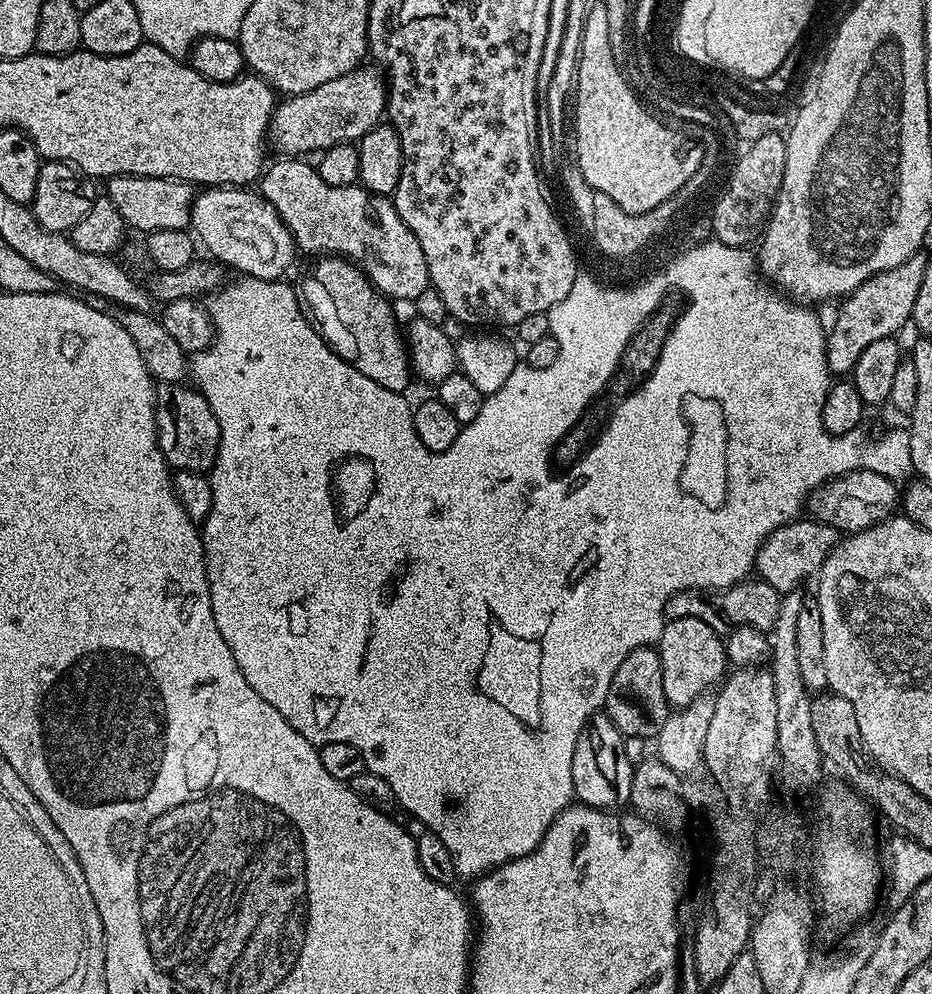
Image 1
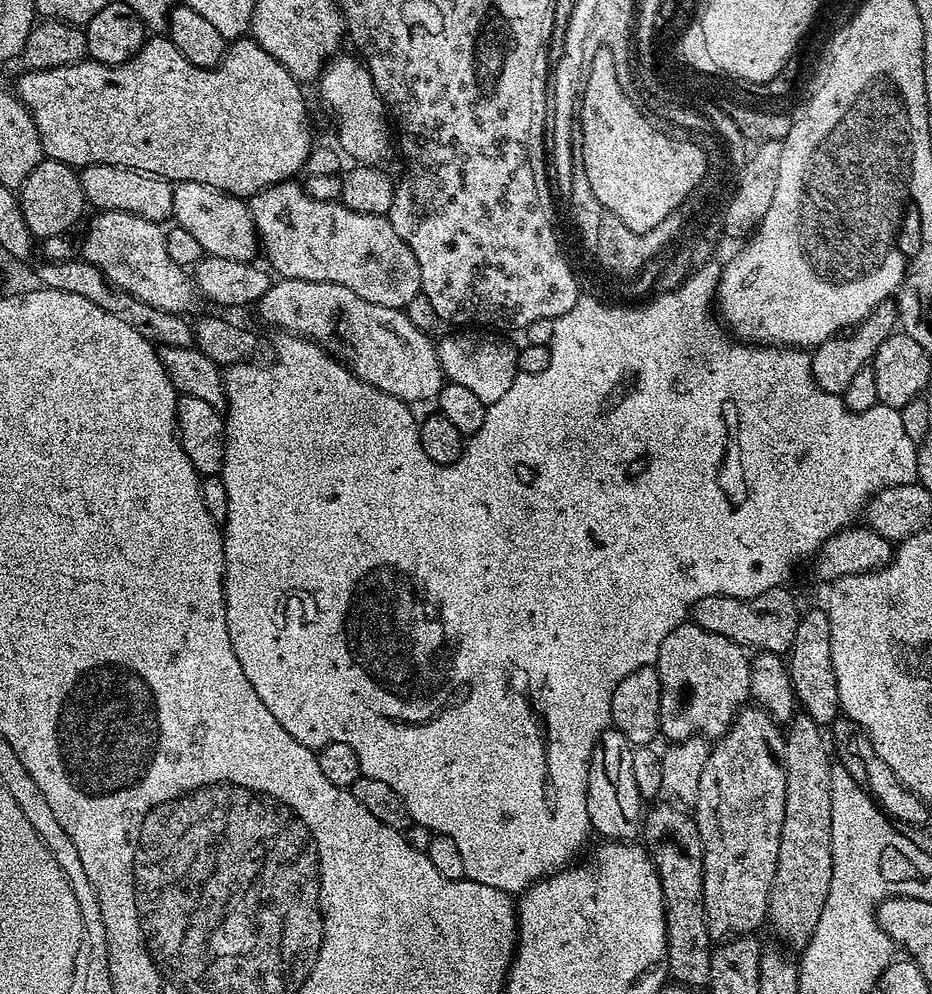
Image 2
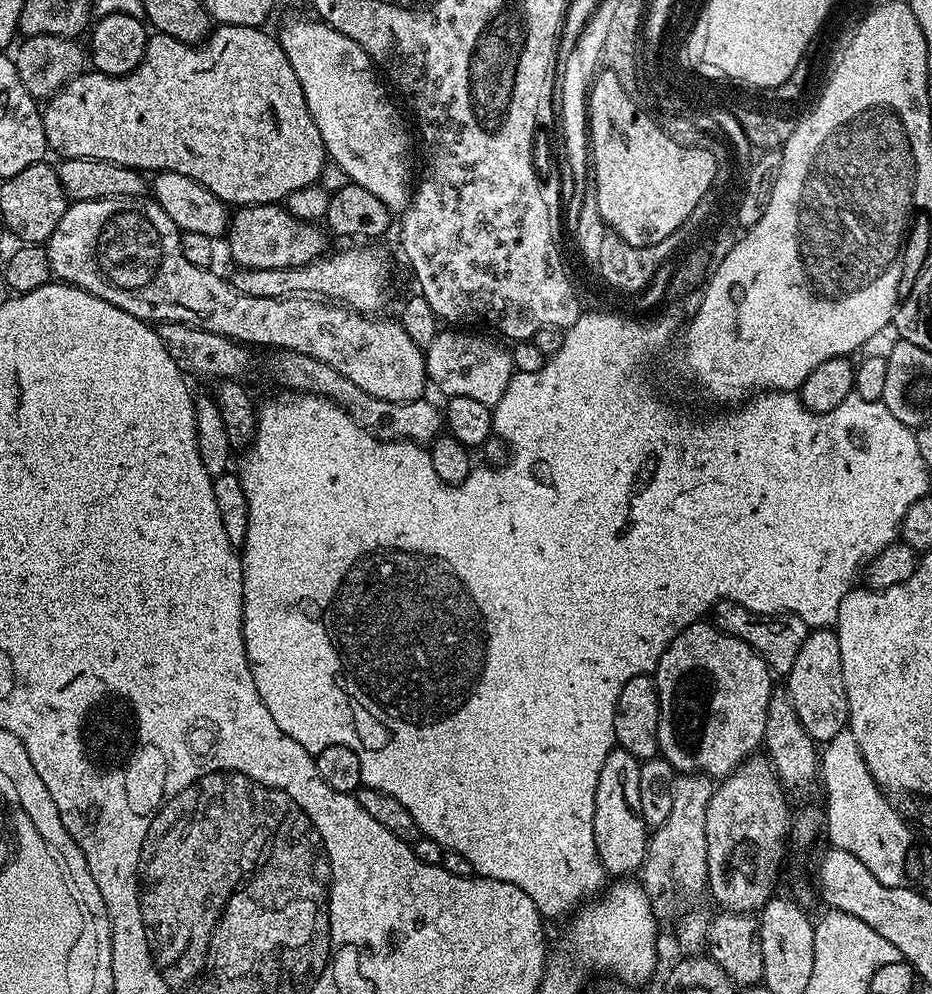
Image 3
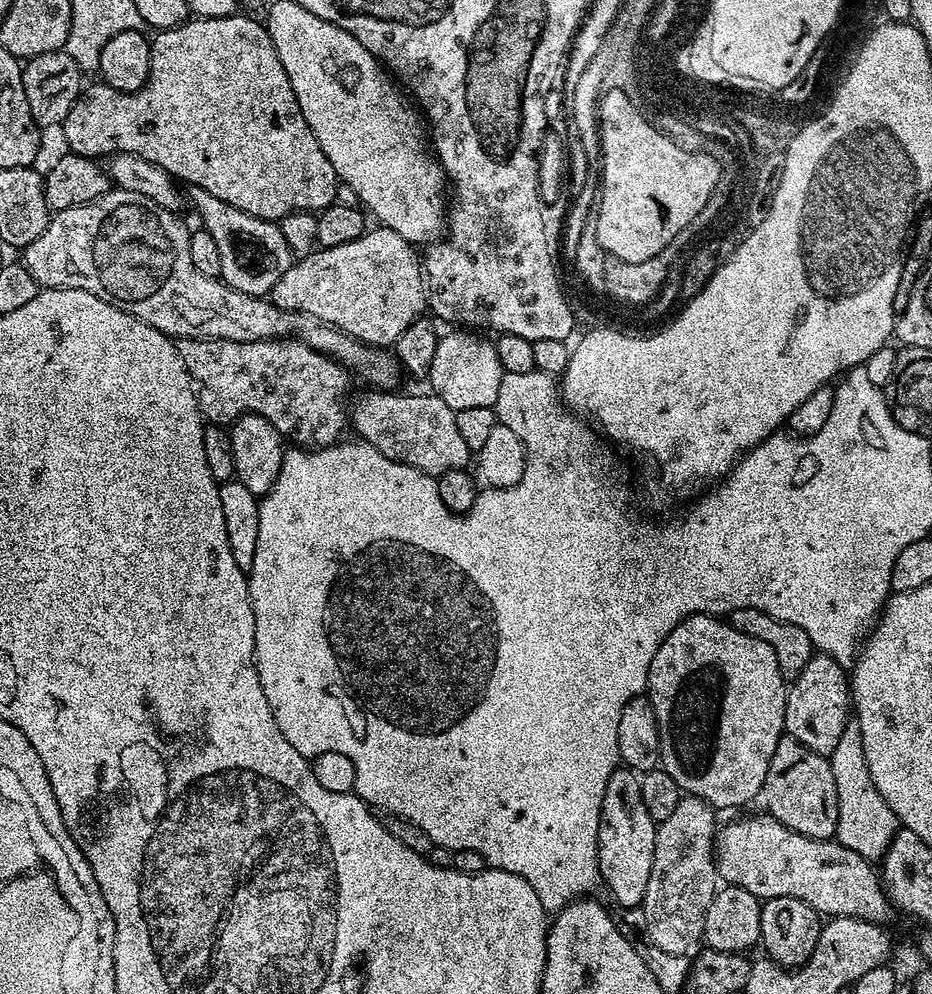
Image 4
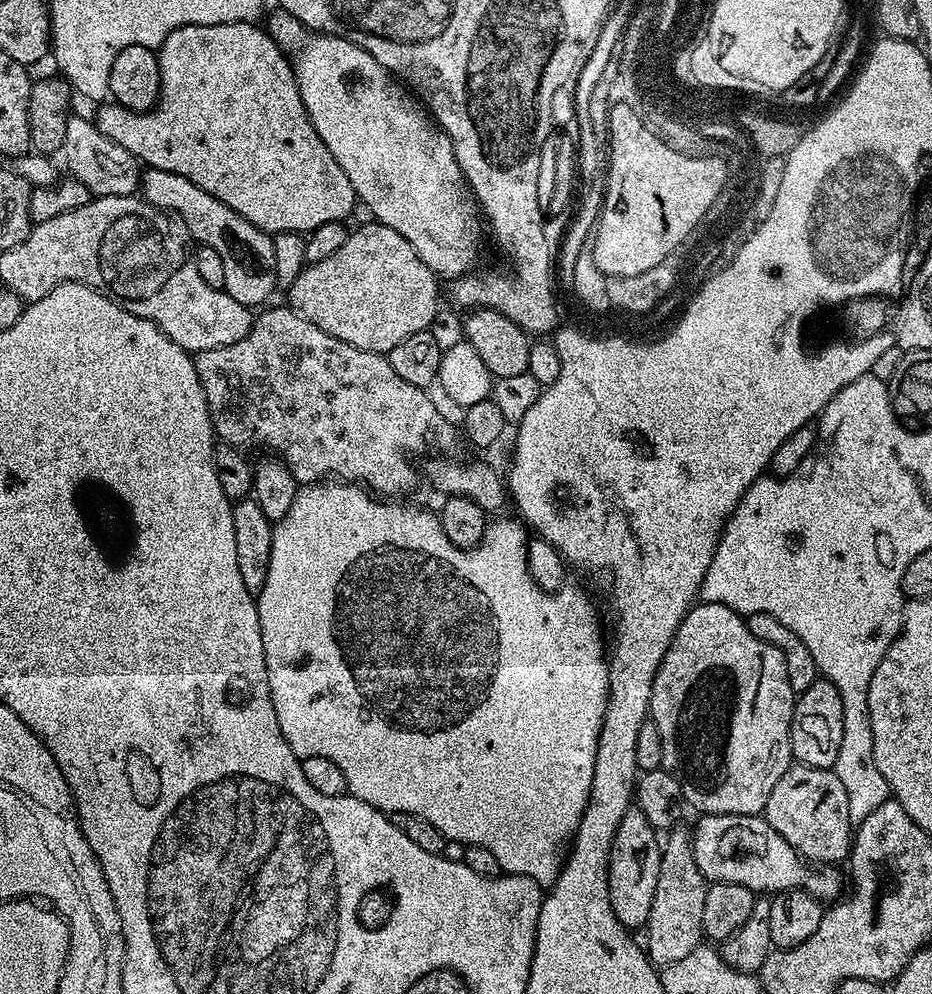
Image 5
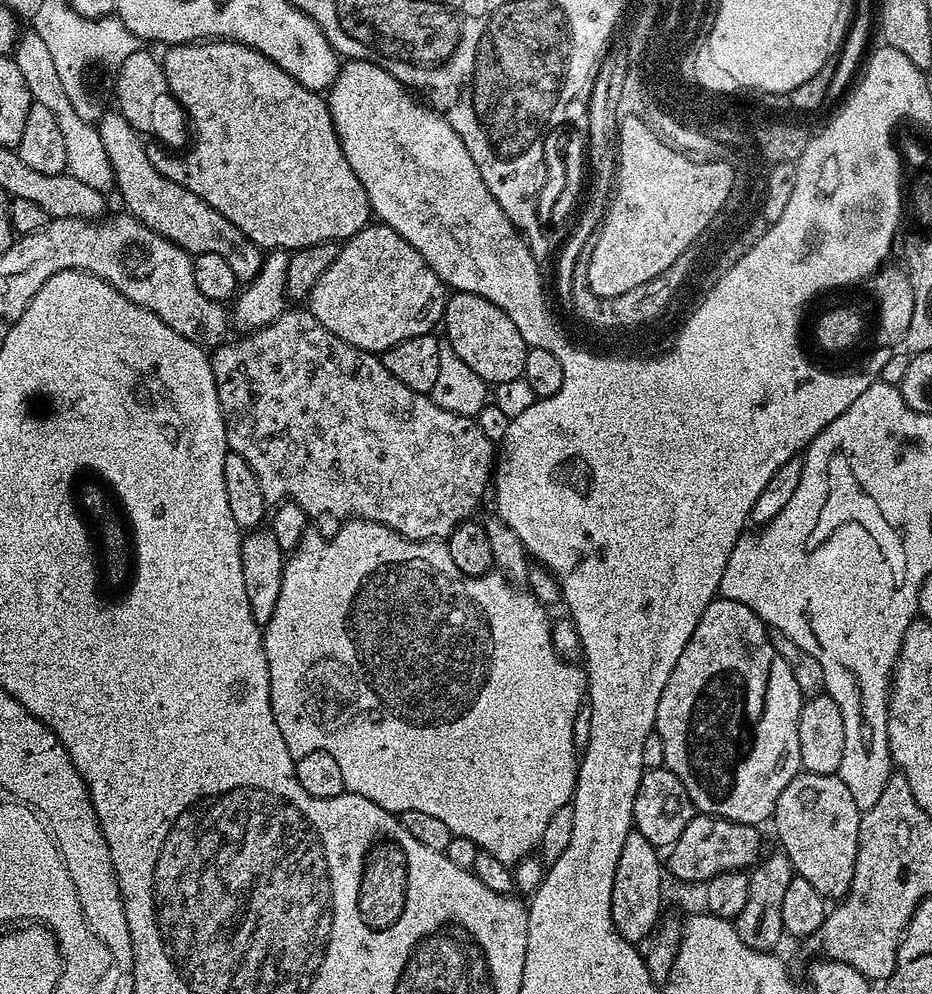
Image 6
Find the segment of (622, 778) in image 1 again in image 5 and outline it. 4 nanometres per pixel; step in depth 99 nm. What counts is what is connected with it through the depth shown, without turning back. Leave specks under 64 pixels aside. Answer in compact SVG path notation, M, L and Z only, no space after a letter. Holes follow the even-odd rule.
M633 806L622 814L608 863L608 889L614 918L629 930L643 929L650 918L650 906L654 906L654 890L658 890L658 866L660 865L661 837L656 827L647 821L640 807Z

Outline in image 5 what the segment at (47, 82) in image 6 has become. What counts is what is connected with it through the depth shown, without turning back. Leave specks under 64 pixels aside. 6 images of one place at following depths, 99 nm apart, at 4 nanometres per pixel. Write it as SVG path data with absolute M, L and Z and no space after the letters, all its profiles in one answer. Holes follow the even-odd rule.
M76 114L69 115L66 122L66 138L62 157L68 163L71 177L82 182L93 197L97 196L134 196L137 195L142 175L142 165L130 150L122 150L118 142L110 142L106 134L96 129L91 119L83 120Z

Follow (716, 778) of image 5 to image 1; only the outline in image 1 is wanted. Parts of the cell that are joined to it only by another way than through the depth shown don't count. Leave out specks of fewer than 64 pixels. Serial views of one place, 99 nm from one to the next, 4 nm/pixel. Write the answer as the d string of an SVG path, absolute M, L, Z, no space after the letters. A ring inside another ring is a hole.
M687 616L668 620L664 625L658 641L662 662L662 690L666 690L666 698L673 709L684 708L694 702L694 698L715 689L726 675L729 662L724 652L724 640L708 623L707 619Z

